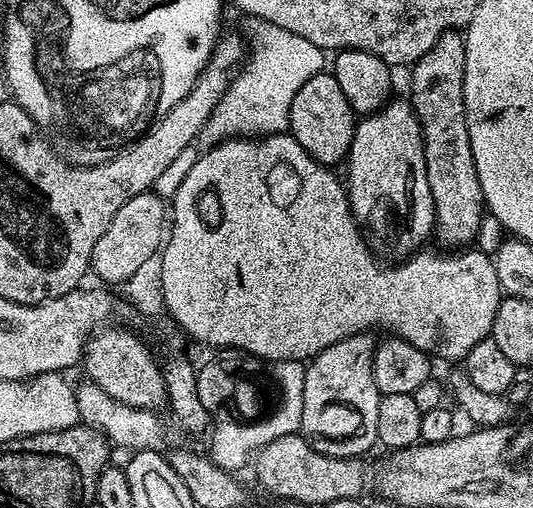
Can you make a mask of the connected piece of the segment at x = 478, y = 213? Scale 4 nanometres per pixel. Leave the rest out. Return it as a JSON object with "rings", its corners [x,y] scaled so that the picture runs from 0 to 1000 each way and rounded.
{"rings":[[[861,61],[831,63],[784,114],[784,122],[771,128],[773,189],[769,203],[792,256],[795,274],[795,309],[799,311],[799,350],[807,358],[807,382],[818,407],[818,437],[814,443],[816,470],[835,472],[841,480],[878,484],[887,478],[897,461],[897,445],[912,423],[912,404],[904,382],[904,358],[897,358],[897,335],[889,327],[889,295],[882,295],[882,256],[871,215],[871,148],[874,146],[874,91],[869,69]]]}

